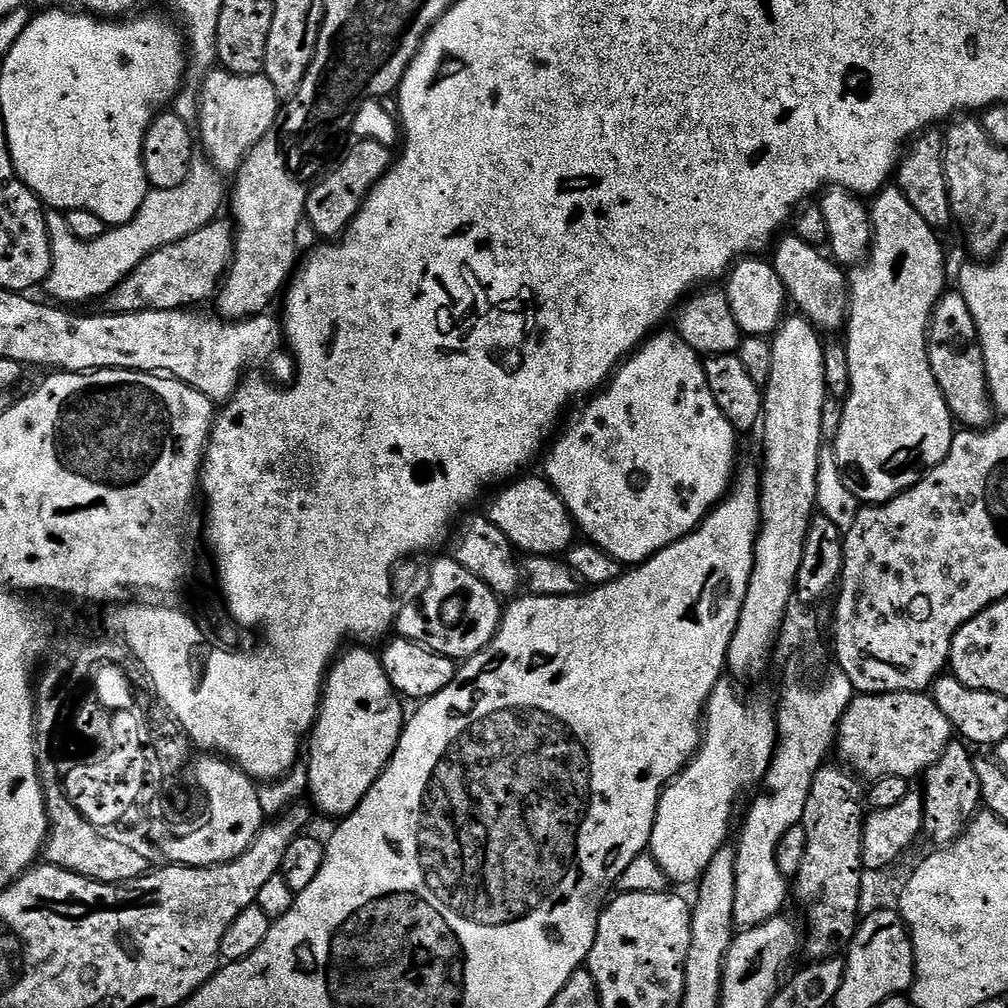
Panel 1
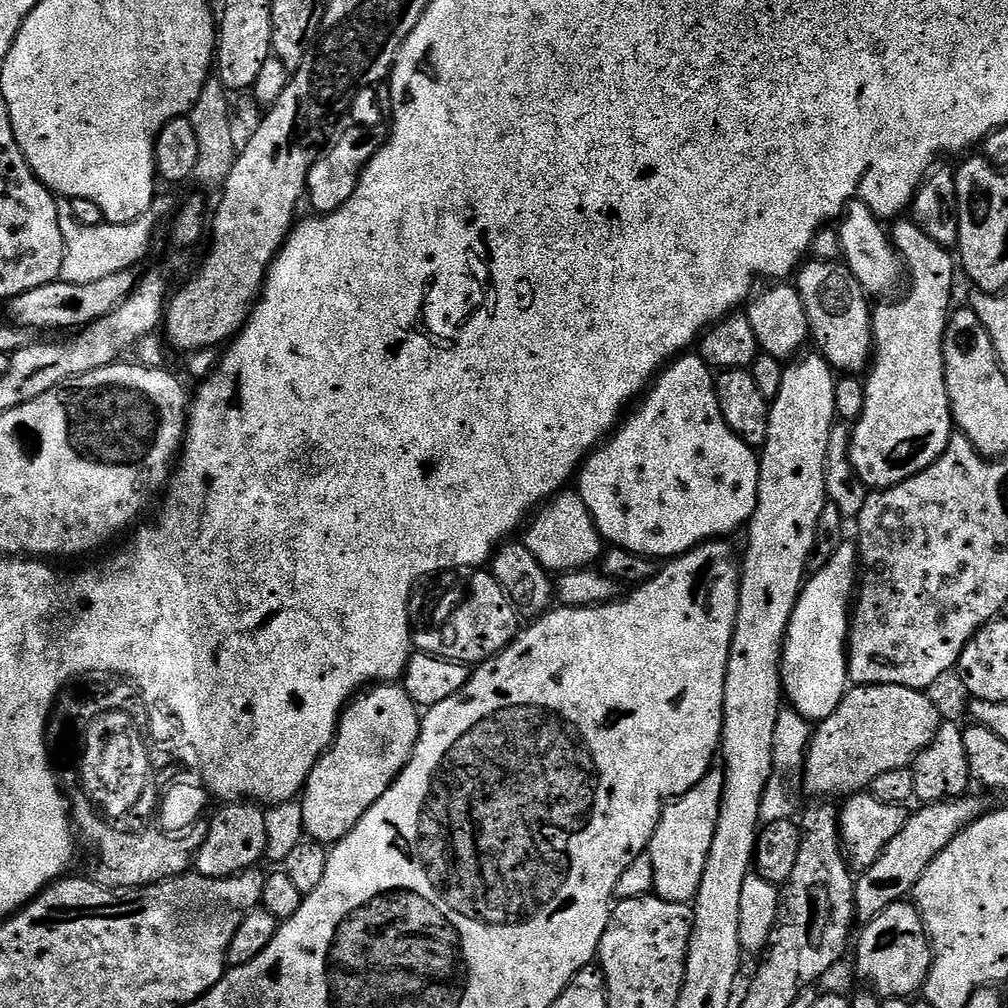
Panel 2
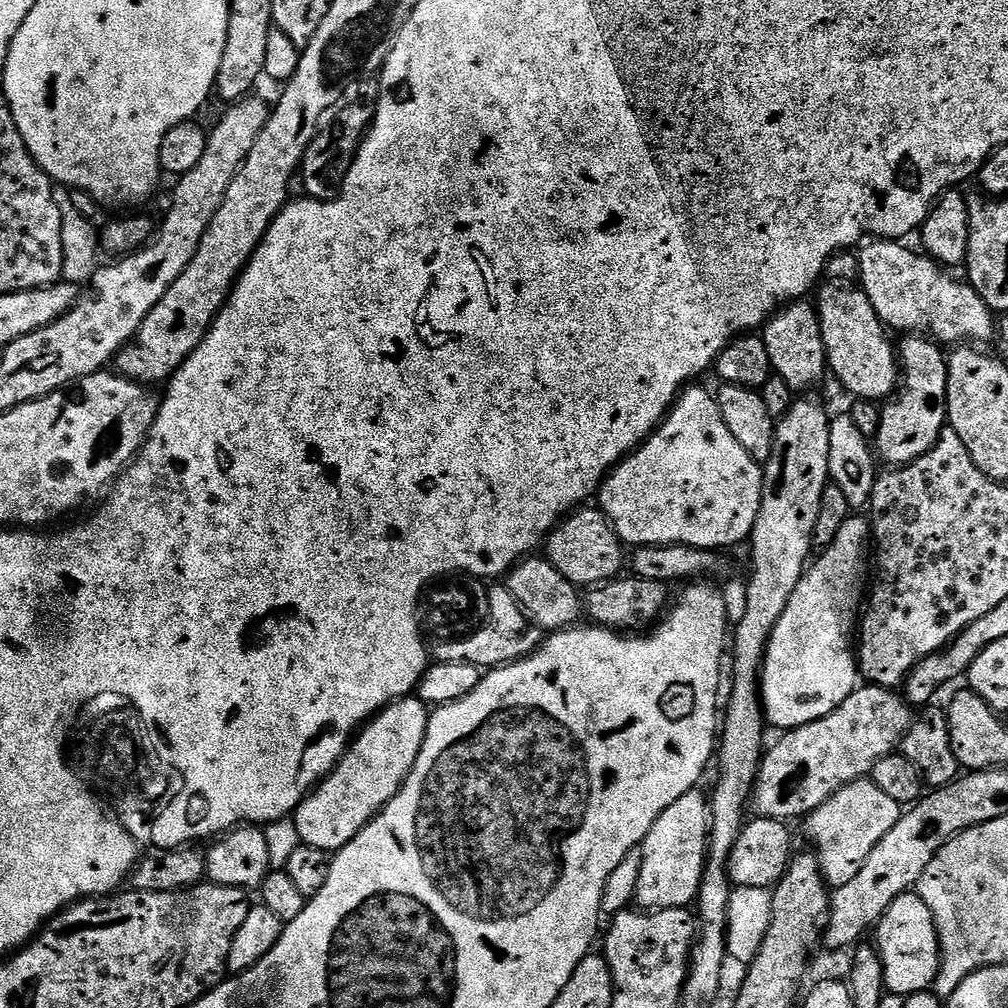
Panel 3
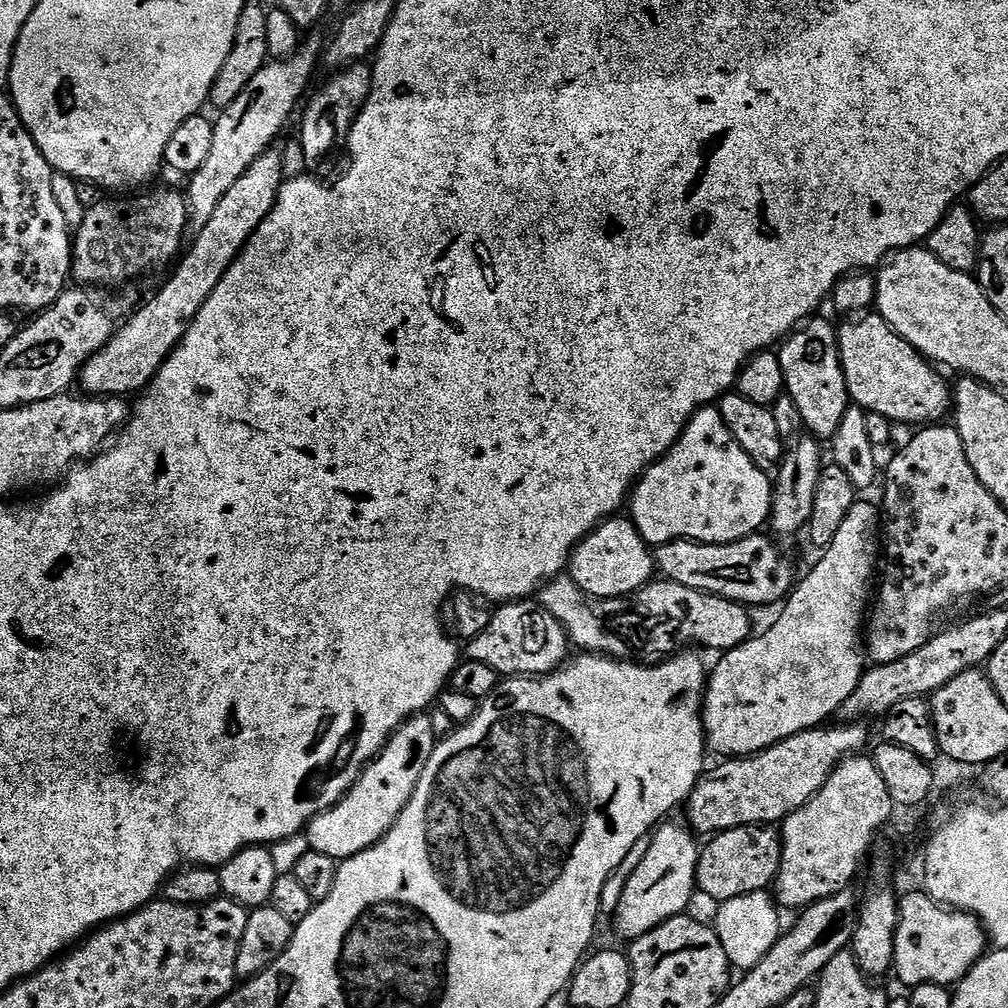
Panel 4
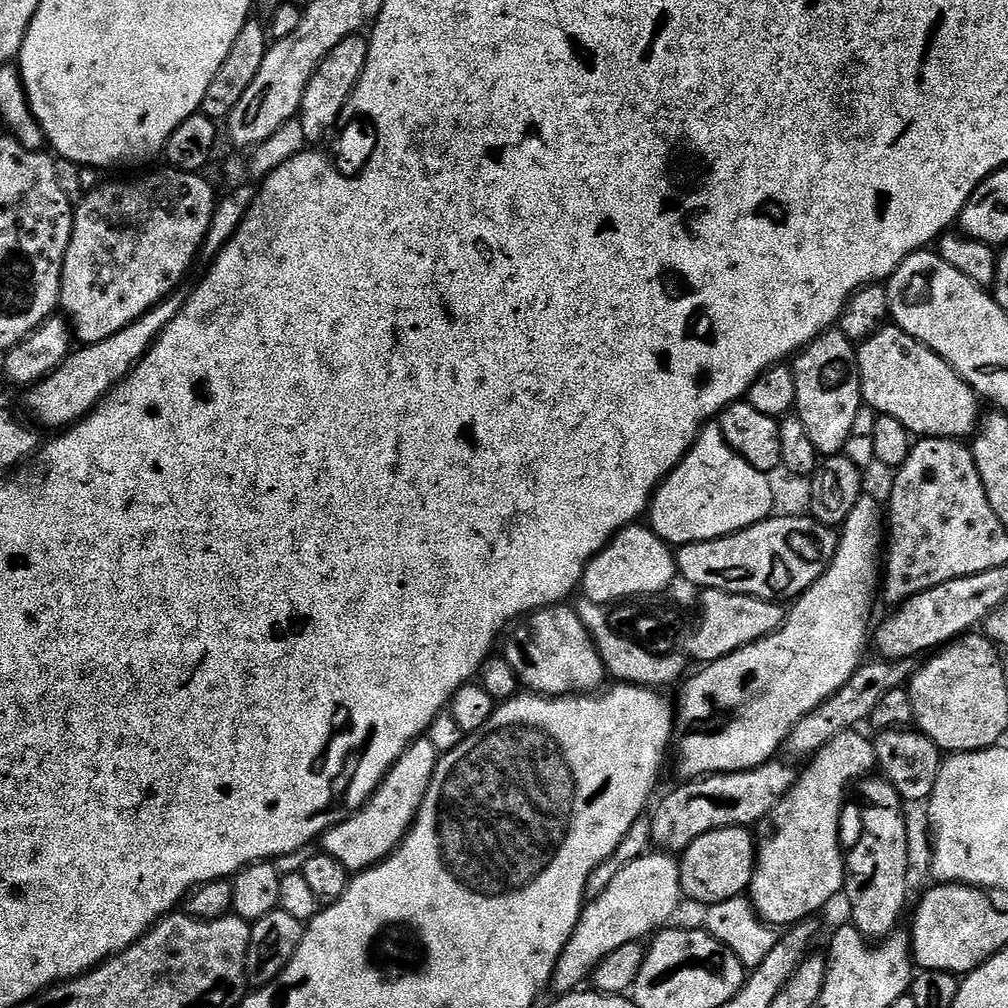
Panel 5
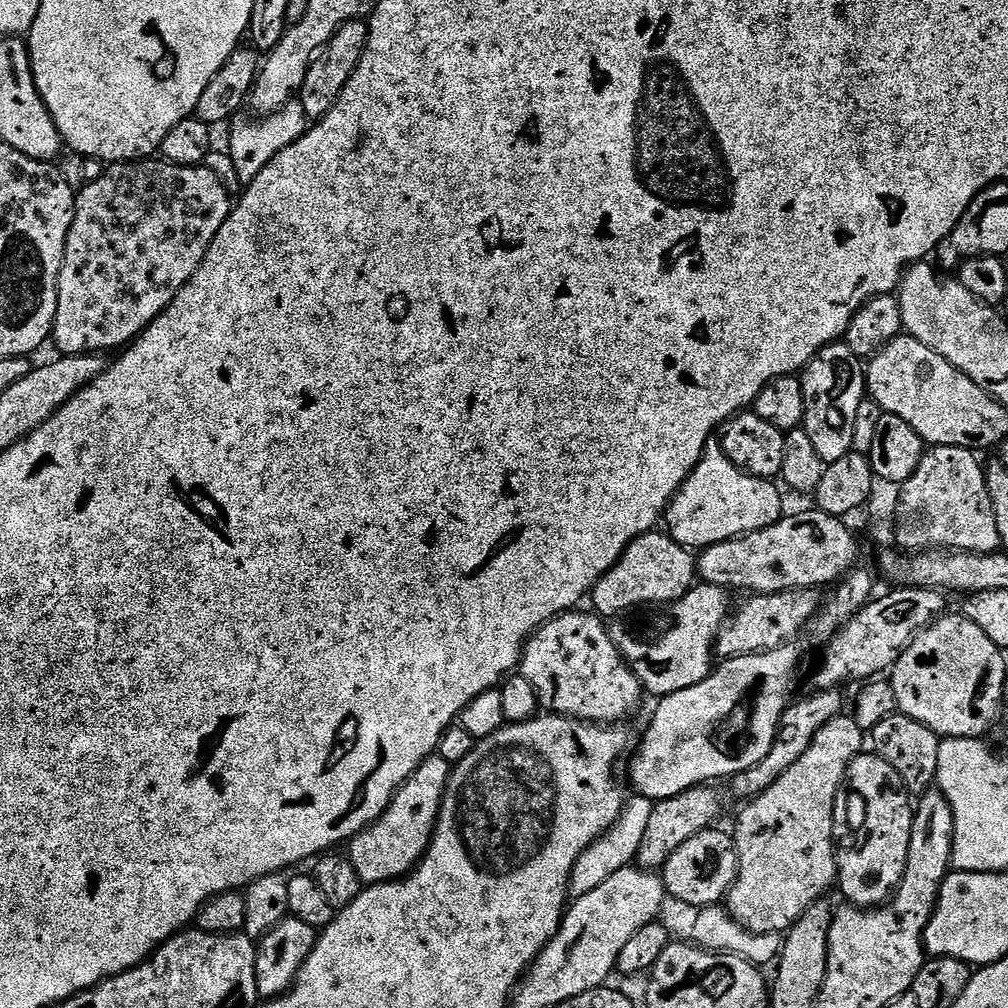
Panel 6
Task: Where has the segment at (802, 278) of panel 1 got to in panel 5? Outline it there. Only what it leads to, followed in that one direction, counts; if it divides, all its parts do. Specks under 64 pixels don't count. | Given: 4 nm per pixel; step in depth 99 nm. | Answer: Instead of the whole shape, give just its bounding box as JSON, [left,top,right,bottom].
[856,326,982,440]

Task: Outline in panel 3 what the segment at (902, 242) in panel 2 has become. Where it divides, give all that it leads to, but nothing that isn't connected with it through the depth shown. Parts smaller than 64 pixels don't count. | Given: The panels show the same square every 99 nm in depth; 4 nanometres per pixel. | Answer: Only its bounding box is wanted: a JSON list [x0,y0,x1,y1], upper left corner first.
[874,334,948,466]

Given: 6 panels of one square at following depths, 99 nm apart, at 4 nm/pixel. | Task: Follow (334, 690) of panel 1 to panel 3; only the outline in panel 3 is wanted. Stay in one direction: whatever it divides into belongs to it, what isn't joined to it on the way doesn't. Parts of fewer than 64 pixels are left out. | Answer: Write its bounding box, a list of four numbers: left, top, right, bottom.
[294,695,429,854]

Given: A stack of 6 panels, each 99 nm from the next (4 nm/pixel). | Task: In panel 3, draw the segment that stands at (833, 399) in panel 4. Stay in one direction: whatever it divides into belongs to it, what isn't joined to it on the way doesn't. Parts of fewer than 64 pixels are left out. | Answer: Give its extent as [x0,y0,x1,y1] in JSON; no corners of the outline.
[762,299,829,390]

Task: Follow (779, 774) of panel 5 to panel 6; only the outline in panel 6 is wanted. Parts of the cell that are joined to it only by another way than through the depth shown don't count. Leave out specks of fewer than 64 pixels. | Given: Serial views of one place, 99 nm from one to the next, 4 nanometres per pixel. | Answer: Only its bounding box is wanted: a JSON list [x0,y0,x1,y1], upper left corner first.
[635,786,724,870]

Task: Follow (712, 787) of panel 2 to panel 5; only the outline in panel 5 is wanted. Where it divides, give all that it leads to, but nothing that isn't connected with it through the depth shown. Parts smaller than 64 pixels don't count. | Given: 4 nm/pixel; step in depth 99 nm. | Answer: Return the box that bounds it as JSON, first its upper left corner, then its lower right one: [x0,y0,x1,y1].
[551,854,682,994]

